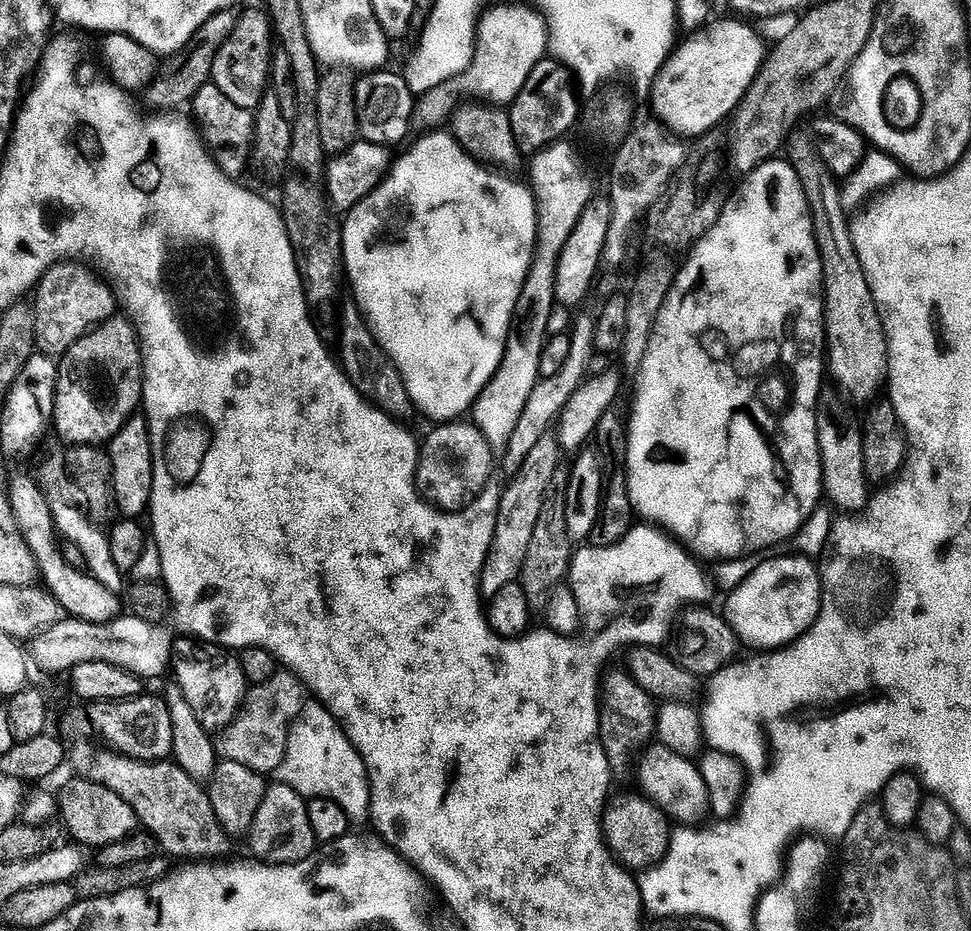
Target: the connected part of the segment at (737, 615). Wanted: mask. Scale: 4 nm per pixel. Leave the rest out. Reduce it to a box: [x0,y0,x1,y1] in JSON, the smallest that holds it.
[726,555,822,650]

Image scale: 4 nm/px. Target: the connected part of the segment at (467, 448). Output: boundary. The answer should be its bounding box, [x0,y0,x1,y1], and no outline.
[416,422,494,512]

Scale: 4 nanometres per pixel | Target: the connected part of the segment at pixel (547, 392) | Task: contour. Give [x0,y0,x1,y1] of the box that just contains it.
[507,311,596,466]

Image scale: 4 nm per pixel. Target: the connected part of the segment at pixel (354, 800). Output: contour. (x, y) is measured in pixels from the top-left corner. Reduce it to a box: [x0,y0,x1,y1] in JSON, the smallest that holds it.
[278,721,372,825]

